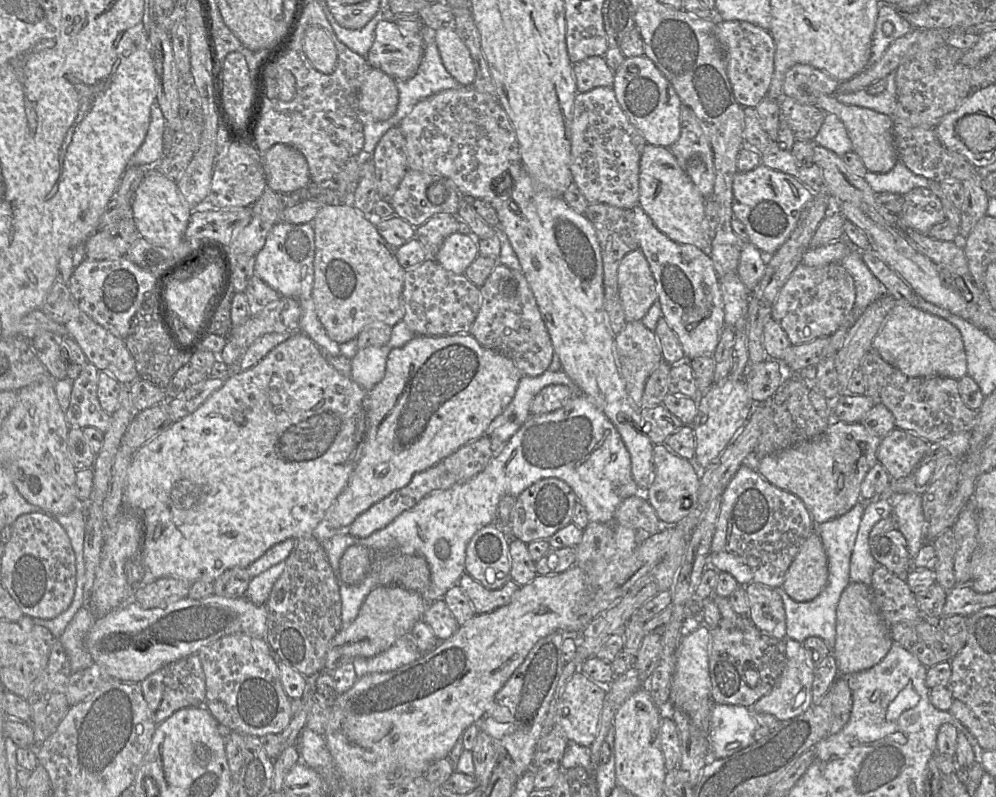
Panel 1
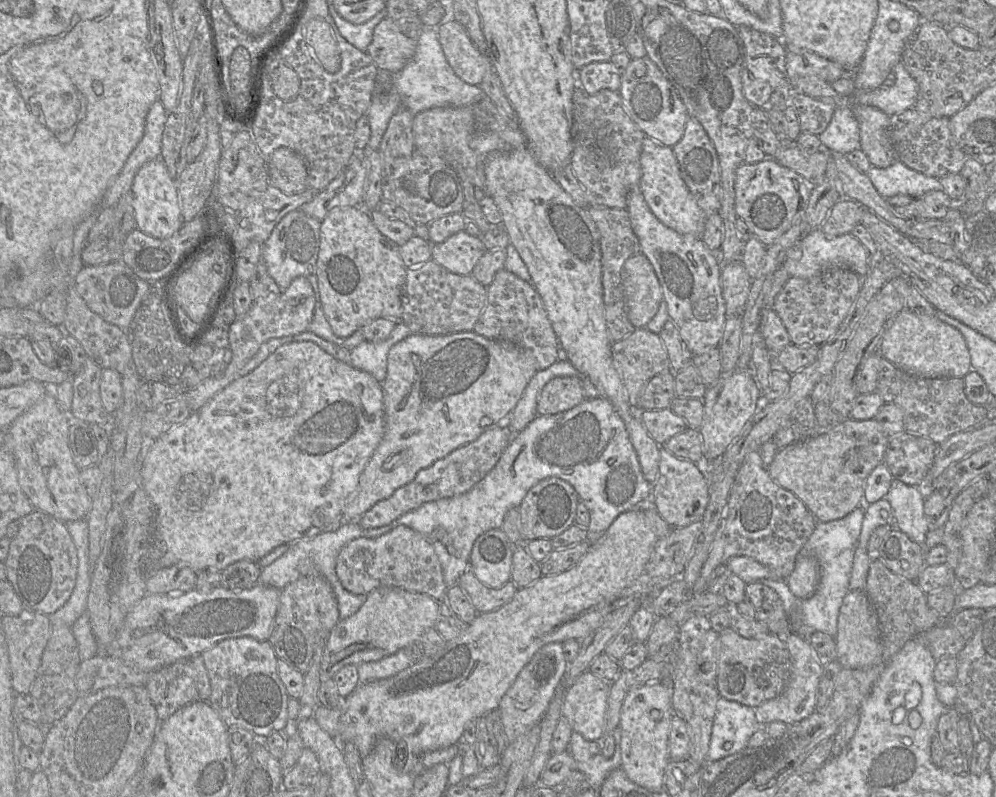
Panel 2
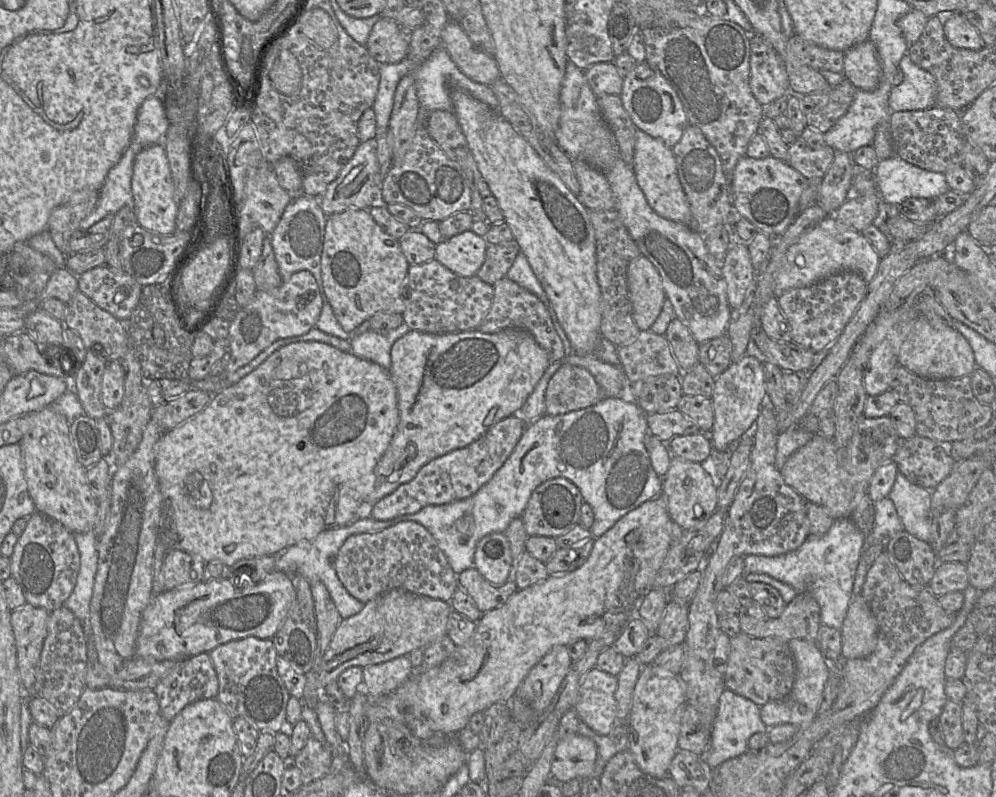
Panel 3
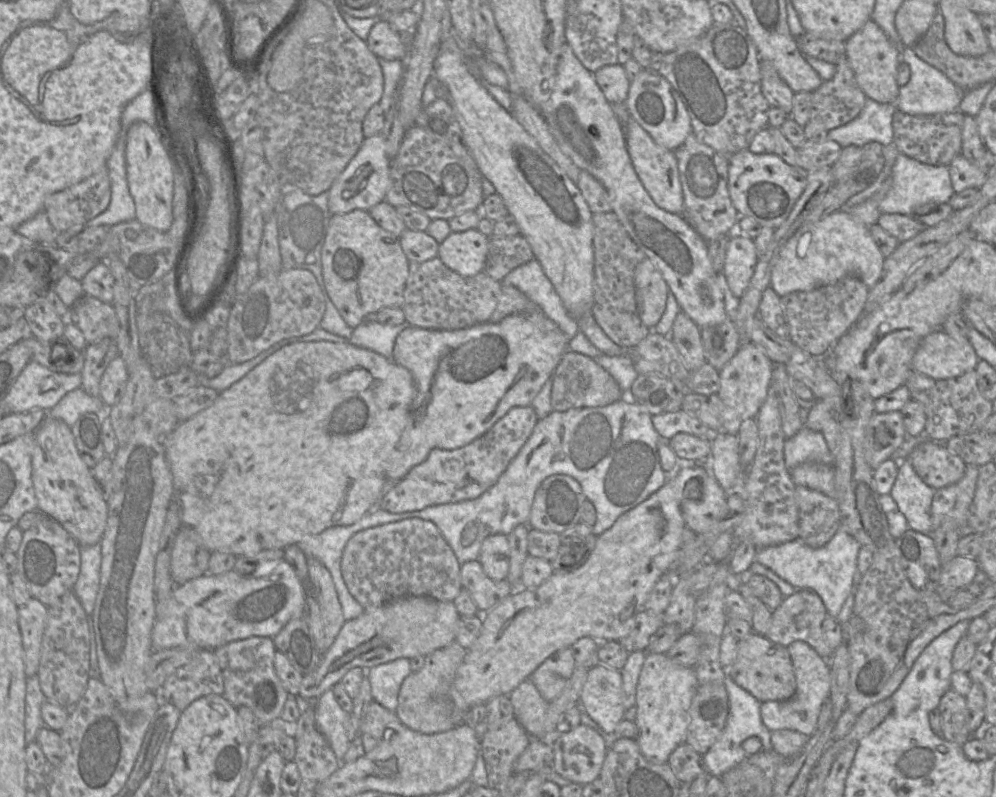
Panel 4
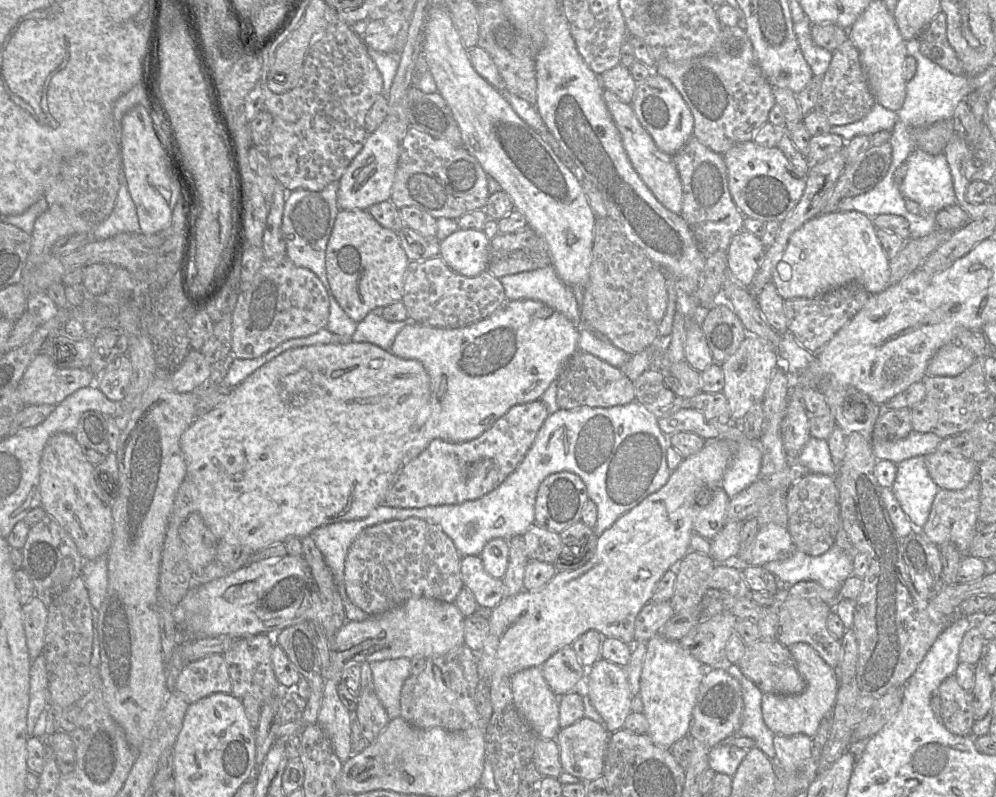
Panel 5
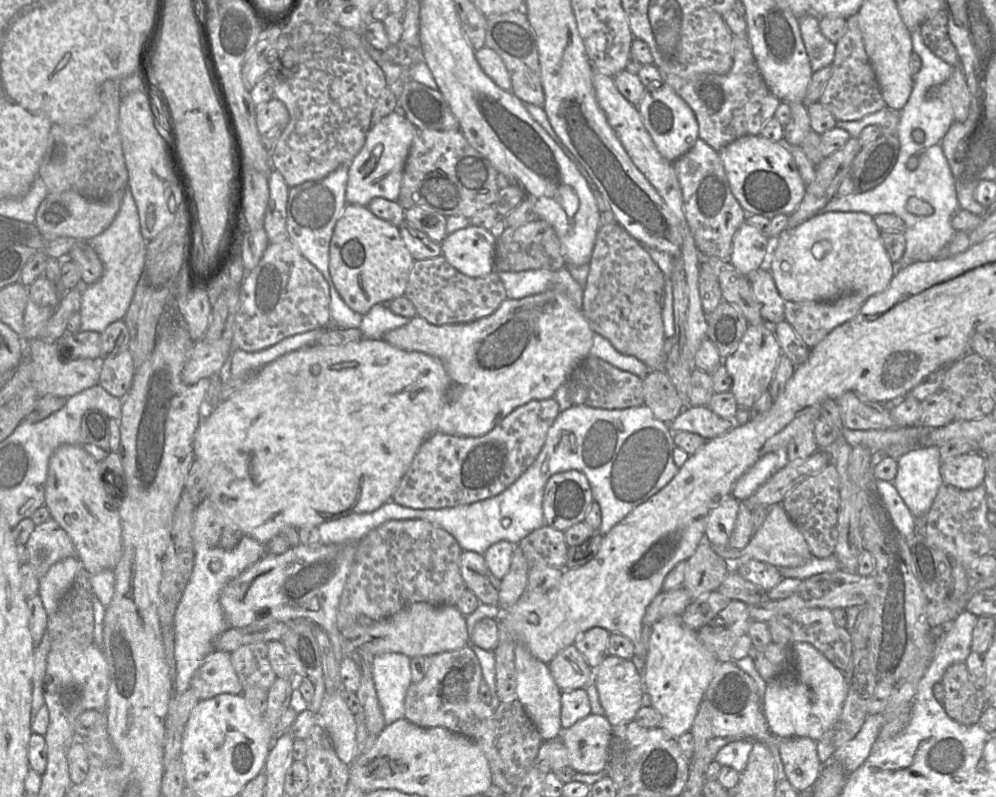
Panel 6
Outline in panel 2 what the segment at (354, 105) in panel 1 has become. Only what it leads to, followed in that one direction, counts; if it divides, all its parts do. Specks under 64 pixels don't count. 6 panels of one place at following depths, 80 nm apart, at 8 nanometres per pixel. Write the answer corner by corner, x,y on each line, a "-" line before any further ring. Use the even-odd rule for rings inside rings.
331,31
340,49
341,65
335,73
329,73
323,69
317,58
312,58
308,51
303,32
295,32
294,35
267,60
262,76
262,99
257,116
250,127
253,139
264,158
268,158
275,149
287,147
298,153
307,165
307,187
320,192
339,174
349,163
355,149
354,133
356,122
366,114
371,101
378,68
366,51
361,51
351,45
340,32
-
280,63
288,64
298,75
300,88
297,96
290,101
281,100
271,86
271,73

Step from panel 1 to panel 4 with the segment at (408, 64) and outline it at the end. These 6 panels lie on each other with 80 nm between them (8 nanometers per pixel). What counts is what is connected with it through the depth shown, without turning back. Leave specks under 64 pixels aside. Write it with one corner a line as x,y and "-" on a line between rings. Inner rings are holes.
378,21
365,42
376,57
385,60
402,59
408,53
409,46
401,41
398,33
390,28
387,21

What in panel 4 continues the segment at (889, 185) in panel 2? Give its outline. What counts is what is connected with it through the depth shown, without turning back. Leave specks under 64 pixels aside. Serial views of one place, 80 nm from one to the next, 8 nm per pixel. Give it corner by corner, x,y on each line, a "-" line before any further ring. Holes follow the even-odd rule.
893,143
882,149
885,164
877,180
868,188
852,196
840,210
850,211
870,198
880,185
892,176
892,185
879,204
881,214
902,214
913,217
914,208
927,203
948,203
954,190
951,185
948,166
932,166
900,154

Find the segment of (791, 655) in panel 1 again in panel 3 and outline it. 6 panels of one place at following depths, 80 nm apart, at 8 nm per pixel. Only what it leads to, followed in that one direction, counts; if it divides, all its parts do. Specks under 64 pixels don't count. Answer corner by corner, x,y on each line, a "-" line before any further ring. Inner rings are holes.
795,638
788,642
788,647
795,662
795,680
785,698
761,706
760,719
768,728
780,724
792,724
800,728
810,724
817,715
818,705
830,676
830,662
825,659
817,643

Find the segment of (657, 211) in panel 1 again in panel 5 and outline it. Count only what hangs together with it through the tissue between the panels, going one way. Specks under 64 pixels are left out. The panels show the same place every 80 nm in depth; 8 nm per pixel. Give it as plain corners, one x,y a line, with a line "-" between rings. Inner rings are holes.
606,89
603,90
603,99
621,134
623,147
635,171
664,207
675,214
681,214
682,184
673,156
658,149
630,104
622,102
614,93

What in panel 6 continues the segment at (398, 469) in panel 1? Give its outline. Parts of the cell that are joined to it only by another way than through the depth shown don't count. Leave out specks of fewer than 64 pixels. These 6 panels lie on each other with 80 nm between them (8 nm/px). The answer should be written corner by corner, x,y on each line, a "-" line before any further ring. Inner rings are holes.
556,289
519,300
506,299
491,315
464,324
436,326
420,316
382,338
390,345
409,352
422,352
438,358
449,377
437,431
459,437
480,437
518,407
534,400
553,398
557,389
570,377
576,365
590,356
594,332
582,309

